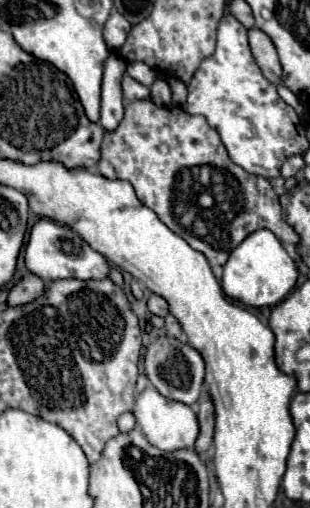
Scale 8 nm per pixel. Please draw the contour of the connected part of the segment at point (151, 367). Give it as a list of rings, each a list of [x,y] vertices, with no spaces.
[[[168,335],[158,337],[146,351],[144,367],[146,367],[146,375],[150,383],[164,397],[172,401],[180,401],[184,405],[192,405],[194,401],[198,401],[202,385],[204,385],[204,361],[202,361],[202,355],[196,349],[192,349],[188,343],[182,343]]]

